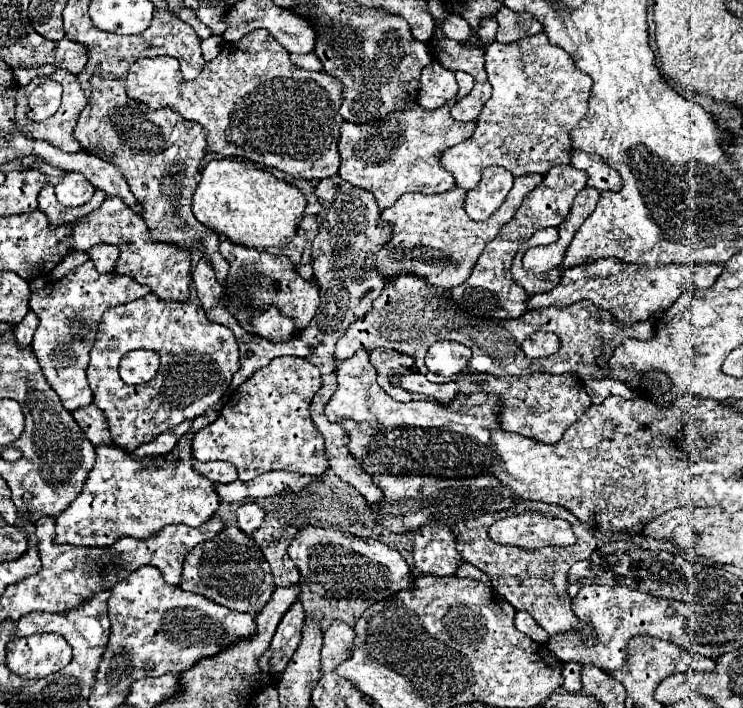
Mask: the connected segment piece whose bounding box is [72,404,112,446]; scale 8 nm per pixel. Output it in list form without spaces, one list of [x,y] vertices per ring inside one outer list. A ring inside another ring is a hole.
[[[88,404],[80,410],[74,410],[72,416],[94,446],[104,444],[104,442],[112,442],[104,414],[100,410],[96,410],[96,404]]]

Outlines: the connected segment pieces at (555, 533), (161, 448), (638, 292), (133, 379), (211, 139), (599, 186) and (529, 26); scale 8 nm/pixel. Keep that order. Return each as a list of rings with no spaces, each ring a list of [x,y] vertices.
[[[532,512],[498,520],[488,528],[488,534],[496,544],[510,544],[526,550],[576,544],[572,526],[566,520],[546,518]]]
[[[186,420],[180,426],[176,426],[176,428],[168,430],[168,432],[164,432],[164,434],[160,434],[156,440],[148,442],[146,446],[140,446],[138,450],[130,452],[130,456],[132,458],[142,458],[142,456],[162,456],[162,454],[168,454],[168,452],[172,452],[172,448],[180,440],[180,436],[190,430],[190,426],[192,426],[192,422]]]
[[[612,258],[608,260],[596,260],[588,266],[576,266],[568,268],[562,274],[560,284],[544,294],[534,294],[528,300],[528,310],[534,308],[546,308],[546,306],[568,306],[578,300],[590,300],[594,306],[600,306],[600,310],[608,310],[614,316],[614,322],[620,322],[620,326],[630,326],[634,322],[646,320],[650,314],[670,308],[684,290],[690,288],[708,288],[716,282],[716,278],[722,274],[722,264],[696,264],[696,266],[680,266],[680,264],[666,264],[652,270],[646,270],[642,266],[624,266]]]
[[[150,350],[130,351],[119,364],[119,375],[126,384],[144,384],[156,372],[158,372],[158,354]]]
[[[254,30],[238,42],[226,42],[220,54],[206,62],[202,72],[190,82],[180,76],[180,64],[172,56],[140,58],[132,64],[126,78],[128,98],[142,102],[148,110],[170,106],[186,120],[194,120],[204,126],[208,138],[208,150],[226,158],[242,158],[264,166],[274,166],[286,174],[306,180],[324,180],[338,174],[338,134],[344,118],[340,116],[344,84],[336,78],[320,72],[308,72],[290,62],[290,54],[280,46],[266,30]]]
[[[572,150],[570,162],[574,168],[588,172],[588,186],[590,188],[596,188],[600,192],[606,192],[606,190],[618,192],[622,188],[620,174],[614,168],[610,168],[608,164],[604,164],[602,158],[596,158],[596,156],[582,152],[582,150]]]
[[[500,6],[500,10],[496,12],[496,20],[498,20],[496,42],[500,42],[500,44],[510,44],[524,36],[542,32],[542,24],[532,14],[512,12],[506,6]]]

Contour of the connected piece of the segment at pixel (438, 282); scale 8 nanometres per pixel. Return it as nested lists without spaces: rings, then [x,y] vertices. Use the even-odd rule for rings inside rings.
[[[524,174],[524,176],[518,176],[516,182],[514,182],[514,188],[510,190],[510,194],[508,194],[508,198],[504,200],[504,204],[502,204],[502,206],[492,214],[492,218],[488,218],[486,222],[474,222],[472,218],[468,218],[468,214],[464,212],[466,192],[464,192],[462,188],[458,188],[458,186],[454,186],[454,188],[442,192],[442,194],[404,194],[404,196],[400,196],[400,200],[398,200],[394,206],[382,210],[382,220],[392,224],[394,236],[392,236],[392,240],[380,250],[380,254],[378,254],[378,260],[382,262],[382,264],[380,264],[380,274],[382,274],[386,280],[390,280],[390,278],[396,276],[396,274],[412,272],[412,274],[416,274],[416,276],[420,276],[420,278],[426,278],[432,286],[438,286],[438,288],[450,290],[450,288],[460,286],[460,284],[470,276],[470,272],[472,272],[472,268],[474,268],[478,256],[480,256],[482,250],[484,250],[484,246],[486,246],[490,240],[494,240],[494,236],[500,232],[500,228],[502,228],[506,222],[512,220],[512,216],[514,216],[516,210],[520,208],[522,198],[524,198],[528,192],[532,192],[532,188],[536,188],[536,186],[542,182],[542,178],[544,178],[544,176],[540,176],[540,174],[528,174],[528,176]]]

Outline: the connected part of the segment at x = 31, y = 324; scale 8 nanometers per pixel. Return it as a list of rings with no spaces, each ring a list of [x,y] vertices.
[[[28,312],[28,314],[24,316],[24,320],[14,326],[16,342],[20,342],[20,346],[30,346],[36,326],[38,326],[38,316],[36,316],[34,312]]]

